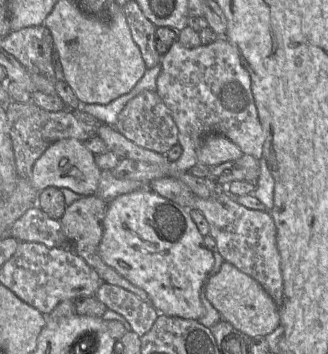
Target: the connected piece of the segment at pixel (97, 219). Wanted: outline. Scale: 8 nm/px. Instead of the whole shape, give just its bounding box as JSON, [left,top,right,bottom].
[59,195,151,304]

